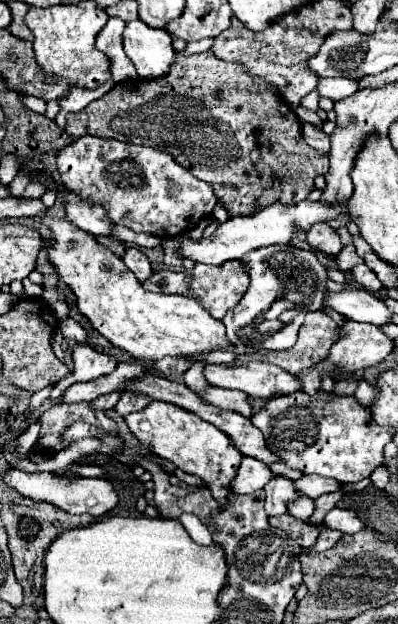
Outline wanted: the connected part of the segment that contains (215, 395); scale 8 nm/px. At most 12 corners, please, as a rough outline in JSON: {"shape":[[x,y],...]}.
{"shape":[[210,388],[200,392],[206,402],[252,416],[242,390]]}

